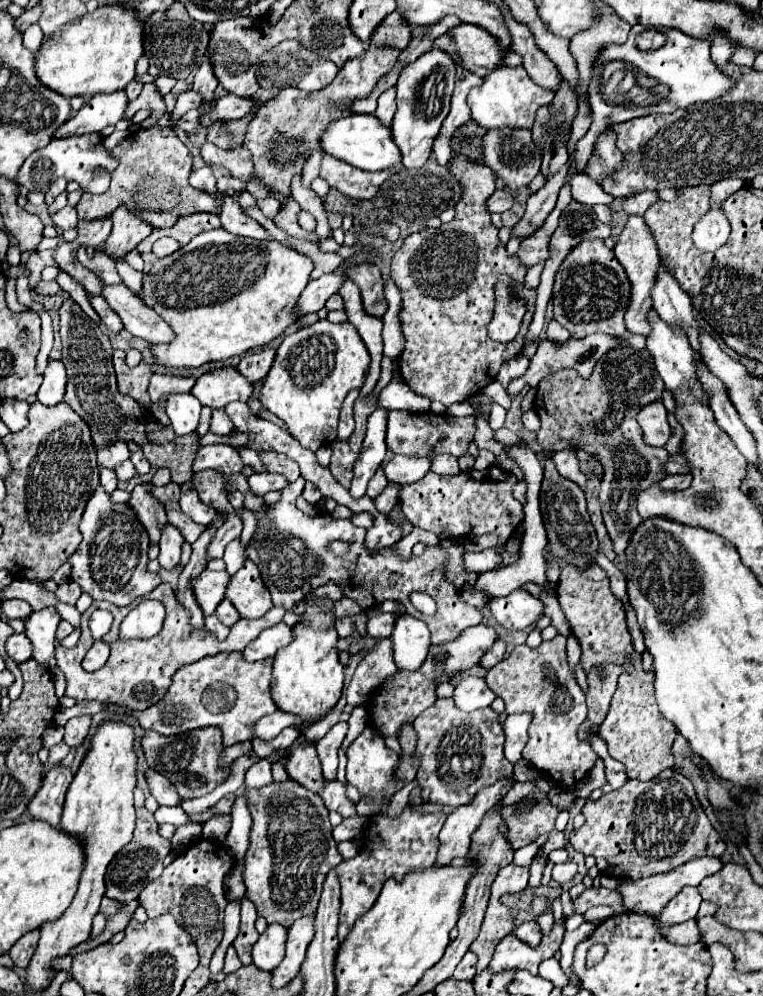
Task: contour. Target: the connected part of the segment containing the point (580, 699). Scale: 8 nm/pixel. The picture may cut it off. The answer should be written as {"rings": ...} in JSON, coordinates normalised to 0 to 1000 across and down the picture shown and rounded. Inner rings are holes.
{"rings":[[[738,638],[712,644],[704,652],[678,648],[664,662],[638,674],[636,682],[651,700],[662,704],[664,716],[699,716],[693,742],[685,750],[688,764],[693,764],[704,774],[720,778],[730,788],[746,792],[777,772],[785,762],[782,756],[772,746],[756,742],[756,732],[769,720],[769,710],[767,696],[746,672]]]}

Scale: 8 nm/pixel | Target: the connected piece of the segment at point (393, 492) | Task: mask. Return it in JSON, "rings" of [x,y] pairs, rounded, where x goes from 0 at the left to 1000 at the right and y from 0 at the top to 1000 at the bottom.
{"rings":[[[510,485],[507,491],[491,499],[491,509],[502,515],[512,515],[518,505],[520,505],[520,487]]]}

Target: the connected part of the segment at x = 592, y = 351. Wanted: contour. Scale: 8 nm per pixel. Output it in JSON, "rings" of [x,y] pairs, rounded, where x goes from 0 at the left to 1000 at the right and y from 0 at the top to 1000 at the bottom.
{"rings":[[[785,334],[772,336],[769,340],[743,340],[738,346],[727,346],[727,344],[722,344],[722,342],[714,340],[714,342],[706,346],[704,354],[696,358],[696,366],[693,366],[693,370],[688,372],[688,377],[672,381],[672,383],[664,387],[662,393],[664,393],[664,397],[667,397],[670,401],[675,401],[675,399],[685,393],[688,387],[693,387],[693,389],[704,389],[706,383],[709,383],[712,379],[717,379],[722,372],[730,372],[730,370],[738,370],[738,368],[754,370],[761,379],[769,381],[769,377],[775,377],[780,364],[793,356],[793,352],[798,352],[801,348],[809,348],[809,346],[814,346],[814,344],[809,342],[809,338],[801,338],[801,336],[785,336]]]}

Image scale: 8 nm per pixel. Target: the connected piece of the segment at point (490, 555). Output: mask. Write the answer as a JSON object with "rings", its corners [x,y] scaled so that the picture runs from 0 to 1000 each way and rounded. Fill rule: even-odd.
{"rings":[[[637,551],[625,555],[611,554],[607,560],[609,572],[623,575],[644,573],[644,569],[654,570],[659,564],[658,559],[645,551]],[[657,561],[657,565],[651,565]]]}

